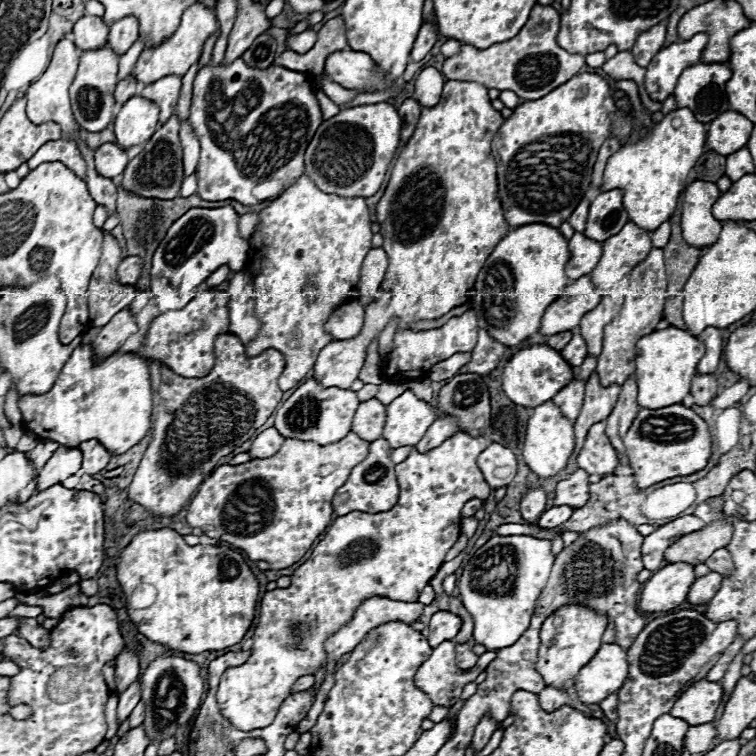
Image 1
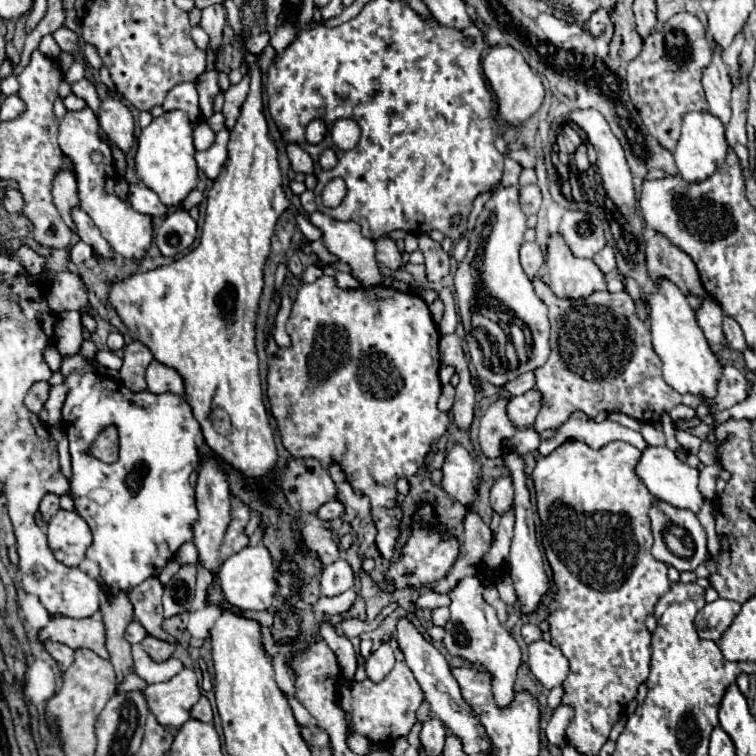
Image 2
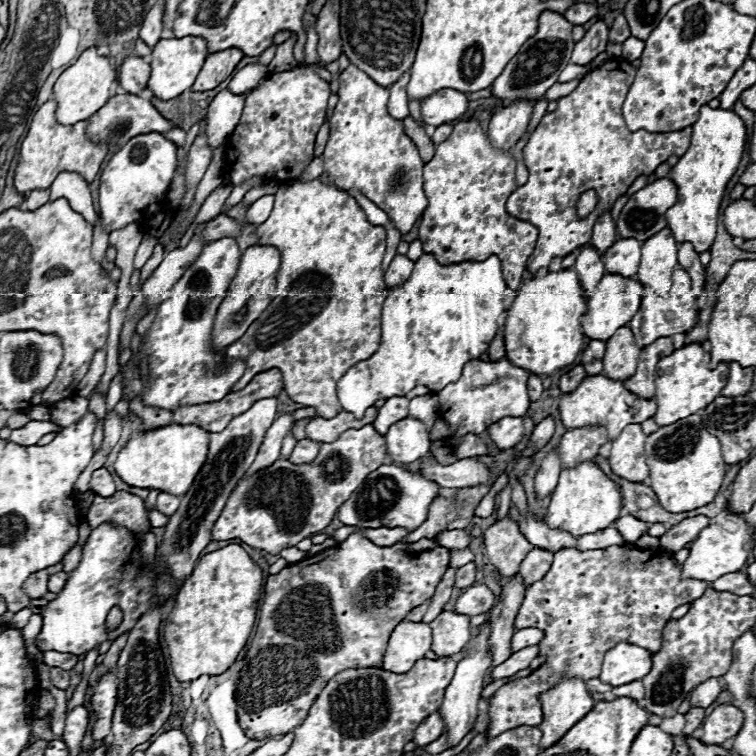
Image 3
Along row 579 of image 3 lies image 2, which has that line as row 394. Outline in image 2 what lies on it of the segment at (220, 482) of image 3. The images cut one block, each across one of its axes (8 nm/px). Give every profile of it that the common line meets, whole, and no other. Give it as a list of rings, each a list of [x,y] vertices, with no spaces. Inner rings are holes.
[[[156,360],[146,368],[146,382],[148,382],[148,390],[154,394],[172,392],[172,394],[184,396],[182,376],[174,368],[168,368]]]

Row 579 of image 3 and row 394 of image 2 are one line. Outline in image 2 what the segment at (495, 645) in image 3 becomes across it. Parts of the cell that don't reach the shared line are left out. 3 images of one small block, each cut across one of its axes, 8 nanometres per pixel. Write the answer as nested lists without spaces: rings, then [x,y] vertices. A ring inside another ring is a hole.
[[[526,372],[526,374],[518,376],[516,380],[508,382],[508,384],[504,386],[504,390],[506,390],[510,396],[518,396],[518,394],[524,394],[524,392],[532,390],[532,388],[534,388],[534,384],[536,384],[534,372]]]

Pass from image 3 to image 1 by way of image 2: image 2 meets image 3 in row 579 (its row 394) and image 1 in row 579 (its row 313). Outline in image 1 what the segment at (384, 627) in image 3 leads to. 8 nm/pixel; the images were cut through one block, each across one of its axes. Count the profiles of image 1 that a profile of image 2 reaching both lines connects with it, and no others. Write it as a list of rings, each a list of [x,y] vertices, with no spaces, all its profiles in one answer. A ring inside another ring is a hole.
[[[458,432],[424,454],[412,450],[404,462],[396,464],[400,498],[392,510],[380,514],[350,512],[346,516],[338,516],[328,528],[324,540],[320,540],[314,548],[312,558],[294,570],[294,574],[290,576],[292,584],[288,588],[276,588],[264,594],[260,602],[258,628],[252,636],[252,656],[242,666],[236,666],[234,670],[228,668],[222,674],[220,688],[216,694],[218,708],[222,716],[232,722],[232,726],[244,732],[270,726],[284,698],[292,694],[294,680],[306,674],[314,674],[316,668],[322,666],[322,662],[326,666],[324,640],[352,618],[354,610],[362,604],[364,598],[386,596],[402,602],[418,600],[420,590],[438,572],[446,552],[460,536],[460,512],[464,502],[490,496],[490,488],[484,482],[480,468],[476,466],[476,458],[490,444],[492,440],[486,436],[472,438],[466,432]]]

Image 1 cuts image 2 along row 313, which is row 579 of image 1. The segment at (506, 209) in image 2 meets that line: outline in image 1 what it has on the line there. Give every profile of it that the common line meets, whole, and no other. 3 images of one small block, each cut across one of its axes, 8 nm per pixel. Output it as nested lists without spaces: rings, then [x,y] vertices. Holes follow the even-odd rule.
[[[494,536],[464,566],[458,590],[462,604],[474,618],[476,644],[484,644],[488,650],[498,650],[512,646],[526,632],[536,598],[546,586],[554,562],[550,544],[550,540],[540,540],[534,536]],[[476,570],[486,570],[486,574],[480,576],[478,586],[472,584],[472,572]]]

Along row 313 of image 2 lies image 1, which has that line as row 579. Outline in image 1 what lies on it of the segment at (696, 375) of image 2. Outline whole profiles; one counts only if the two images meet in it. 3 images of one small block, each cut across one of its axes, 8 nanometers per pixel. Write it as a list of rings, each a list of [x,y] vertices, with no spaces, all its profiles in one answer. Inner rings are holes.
[[[686,562],[668,564],[654,572],[652,578],[642,586],[638,610],[646,614],[668,612],[686,600],[686,594],[696,580],[694,566]]]

